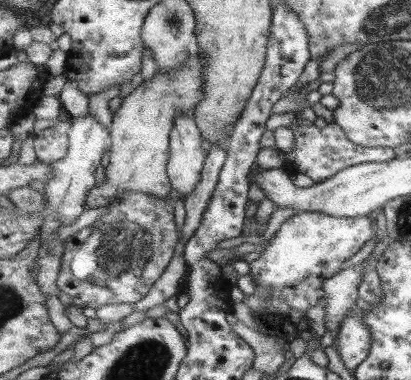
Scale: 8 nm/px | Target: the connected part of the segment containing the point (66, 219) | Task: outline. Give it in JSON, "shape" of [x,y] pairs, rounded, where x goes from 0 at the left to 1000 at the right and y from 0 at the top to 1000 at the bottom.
{"shape":[[[226,303],[185,311],[170,345],[170,384],[163,413],[127,432],[129,466],[109,482],[109,508],[117,534],[114,558],[131,558],[144,571],[144,595],[170,595],[187,582],[187,571],[207,555],[214,508],[229,495],[231,455],[255,413],[260,376],[270,374],[270,339],[241,324]]]}

